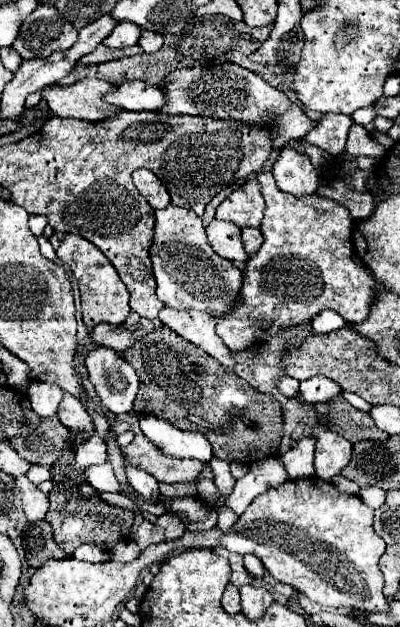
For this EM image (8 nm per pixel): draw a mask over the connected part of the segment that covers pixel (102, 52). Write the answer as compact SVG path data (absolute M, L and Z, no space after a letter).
M98 45L92 53L84 55L78 63L82 65L98 65L104 61L112 61L112 59L120 59L120 57L130 57L130 55L142 55L142 47L134 45L134 47L124 47L124 49L110 49L106 45Z

